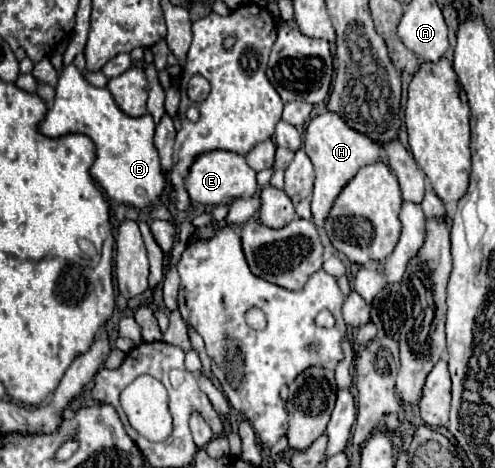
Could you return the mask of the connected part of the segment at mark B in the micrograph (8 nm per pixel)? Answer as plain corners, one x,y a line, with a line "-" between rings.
74,64
66,66
56,86
56,100
48,110
40,132
56,138
70,132
84,132
96,146
96,160
90,166
90,176
120,204
130,204
138,210
148,210
162,194
168,192
168,180
160,166
154,146
154,120
150,114
132,118
124,114
106,88
96,88
86,82
84,72

